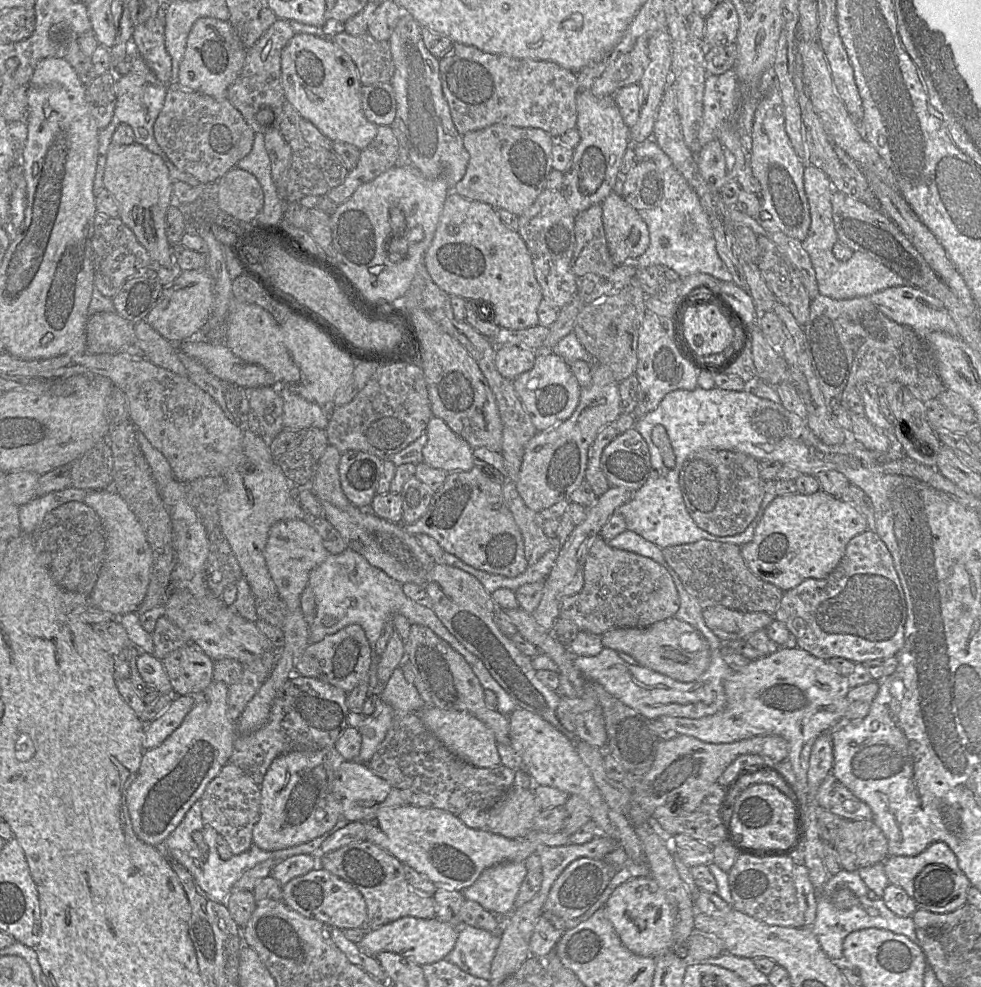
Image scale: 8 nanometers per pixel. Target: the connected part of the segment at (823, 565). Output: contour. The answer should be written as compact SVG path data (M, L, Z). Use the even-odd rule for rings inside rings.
M823 490L809 495L777 495L766 508L753 539L741 546L741 552L757 577L786 592L808 578L827 577L843 558L849 541L866 530L862 514Z

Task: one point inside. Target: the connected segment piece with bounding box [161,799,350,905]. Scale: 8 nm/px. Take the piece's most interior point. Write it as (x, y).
(217, 877)

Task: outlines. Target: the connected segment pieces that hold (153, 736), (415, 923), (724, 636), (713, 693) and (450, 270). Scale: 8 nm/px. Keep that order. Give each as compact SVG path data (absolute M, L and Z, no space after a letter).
M194 695L174 696L168 707L158 717L149 723L145 723L144 750L161 744L180 726L194 704Z
M405 916L378 928L368 929L357 945L362 952L369 956L376 957L380 952L394 952L421 966L444 959L454 948L458 932L458 928L437 917L421 919Z
M712 606L703 610L707 627L724 643L746 639L754 632L766 629L775 619L767 612L743 612L724 606Z
M603 647L596 656L574 656L573 661L586 679L599 683L607 692L649 720L661 716L700 719L722 711L726 705L724 682L734 672L723 660L720 650L712 651L707 670L688 683L640 665L628 664L618 656L617 651L607 647Z
M450 191L444 202L443 210L441 212L433 240L424 255L423 263L425 264L432 280L440 289L445 291L450 296L458 296L465 299L466 301L477 301L477 310L481 312L486 312L488 310L489 316L492 316L493 322L500 328L521 330L538 325L537 310L540 302L543 300L543 294L534 274L534 267L531 255L519 232L507 226L500 219L497 210L491 205L484 202L464 198L455 191Z

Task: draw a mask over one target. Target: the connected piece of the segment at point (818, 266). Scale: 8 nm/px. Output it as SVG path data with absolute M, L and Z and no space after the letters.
M806 165L803 172L803 186L809 204L811 223L808 235L801 244L809 255L821 295L844 300L869 297L871 294L886 288L907 285L899 275L863 253L854 252L847 261L837 260L832 252L838 239L832 219L831 197L834 189L831 182L820 169L813 165Z

